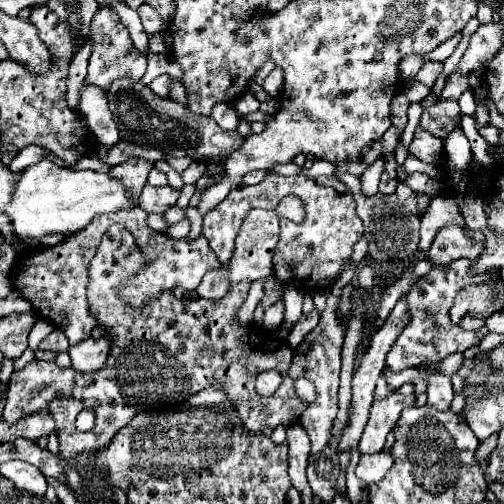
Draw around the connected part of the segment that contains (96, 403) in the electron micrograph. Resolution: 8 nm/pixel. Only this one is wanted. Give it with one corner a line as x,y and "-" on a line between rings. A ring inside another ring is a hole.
119,224
109,226
89,266
87,286
89,312
97,318
99,326
105,326
105,338
111,342
111,354
107,356
105,366
95,372
74,374
74,370
57,368
53,362
33,360
23,370
15,370
9,380
3,422
15,424
33,412
47,410
55,420
63,458
79,470
89,488
93,486
93,476
107,480
109,472
97,466
81,464
77,456
105,450
115,434
137,414
153,408
183,404
185,398
209,386
223,386
223,392
237,410
243,426
249,432
259,432
265,436
271,436
273,428
277,426
295,424
301,412
307,408
307,404
297,398
293,378
287,374
293,358
289,346
281,342
281,356
273,340
253,340
251,346
251,328
239,326
233,320
233,314
243,304
251,282
233,286
233,290
229,290
221,300
177,300
171,290
163,290
157,298
151,298
137,308
131,306
125,296
119,294
119,290
123,280
139,274
145,266
145,254
139,250
133,234
-
279,358
279,374
283,378
281,386
271,396
259,396
255,390
257,376
265,370
277,368
-
85,408
95,412
95,428
89,432
79,432
75,428
75,418

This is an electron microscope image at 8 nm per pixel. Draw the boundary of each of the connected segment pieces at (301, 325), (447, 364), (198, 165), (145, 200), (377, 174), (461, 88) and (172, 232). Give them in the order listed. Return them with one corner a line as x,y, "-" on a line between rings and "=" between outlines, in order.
313,310
311,314
303,314
301,316
301,320
293,326
293,330
291,330
291,334
287,336
287,344
291,346
291,350
297,350
297,346
303,342
303,338
317,326
317,322
319,322
319,312
317,310
=
455,352
455,354
451,354
449,358
445,358
443,362
439,362
439,364
431,364
433,368
437,368
437,370
441,370
443,374
455,374
459,368
461,368
461,364
463,364
463,360
465,360
465,356
463,354
459,354
459,352
=
193,162
181,176
183,176
185,184
195,184
203,174
205,174
205,164
203,162
=
145,186
141,192
141,198
137,200
137,204
147,210
149,214
163,214
169,206
173,206
177,202
179,190
173,190
171,186
161,186
161,188
153,188
153,186
=
382,158
376,160
360,176
362,192
364,195
371,197
378,192
379,181
384,170
384,161
=
453,72
447,80
445,80
445,86
439,94
439,100
459,100
459,96
469,90
471,84
469,84
469,76
467,74
461,74
461,72
=
183,218
181,222
171,224
171,226
169,226
169,230
167,230
167,234
169,234
171,238
185,238
185,236
189,234
189,220
187,220
187,218

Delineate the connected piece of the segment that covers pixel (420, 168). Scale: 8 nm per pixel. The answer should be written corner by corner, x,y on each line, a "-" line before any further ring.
411,155
407,157
403,166
405,167
405,171
410,174
413,172
421,172
431,176
431,178
437,178
438,176
436,166
423,162

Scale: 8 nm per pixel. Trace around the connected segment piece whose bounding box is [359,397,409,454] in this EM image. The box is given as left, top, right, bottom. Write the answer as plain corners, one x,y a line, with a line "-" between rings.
396,397
374,401
369,415
369,422
367,422
365,432
359,440
359,452
361,454
371,454
371,452
383,450
387,434
393,430
397,418
401,415
403,408
408,405
409,403
398,402

